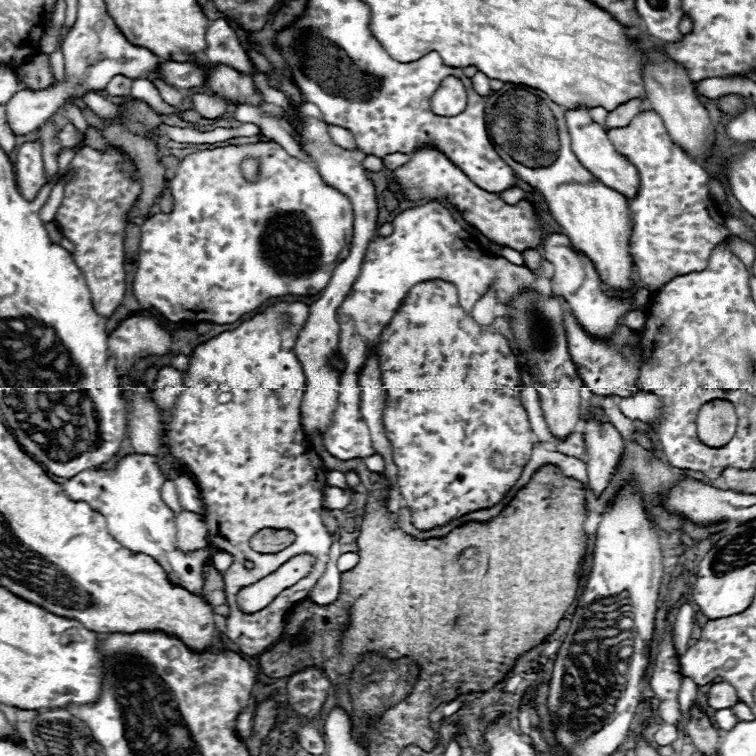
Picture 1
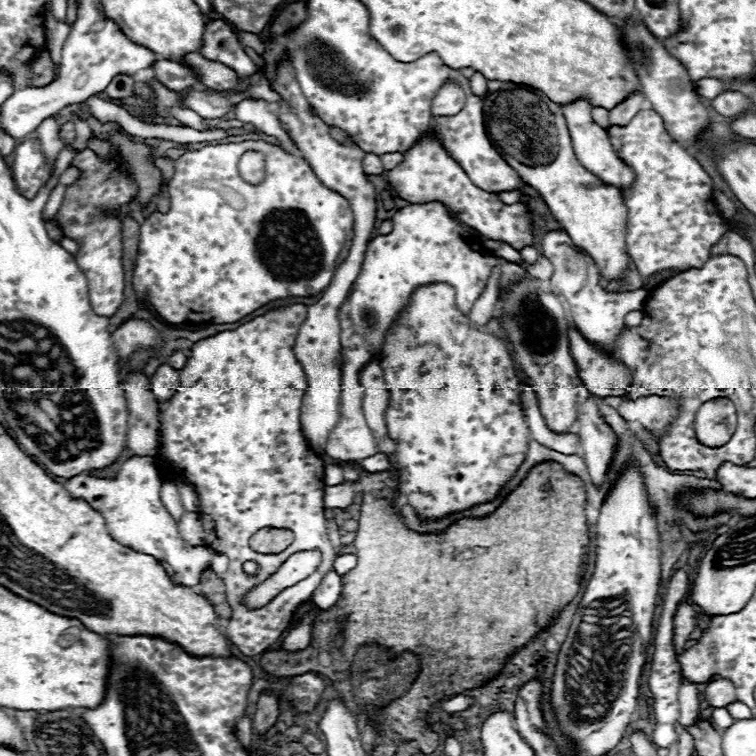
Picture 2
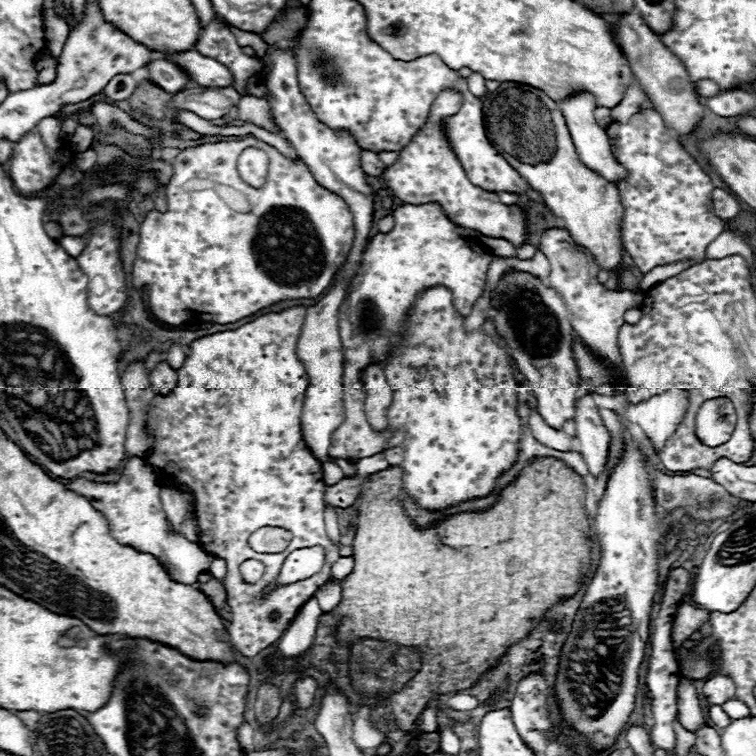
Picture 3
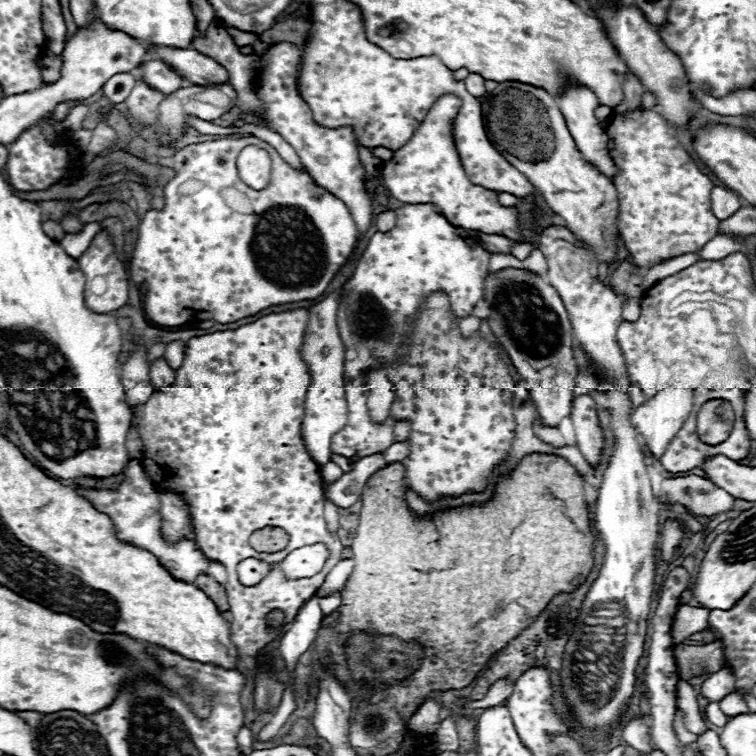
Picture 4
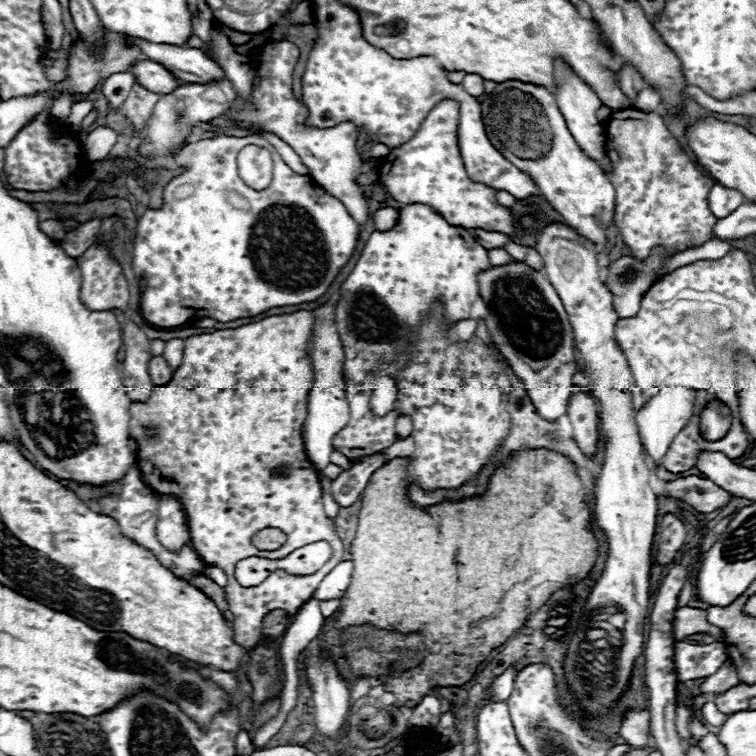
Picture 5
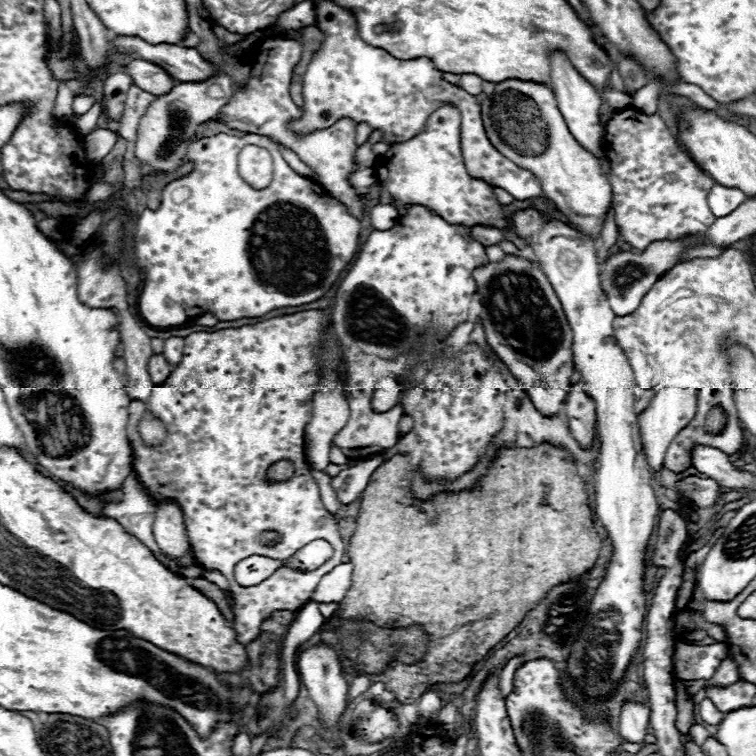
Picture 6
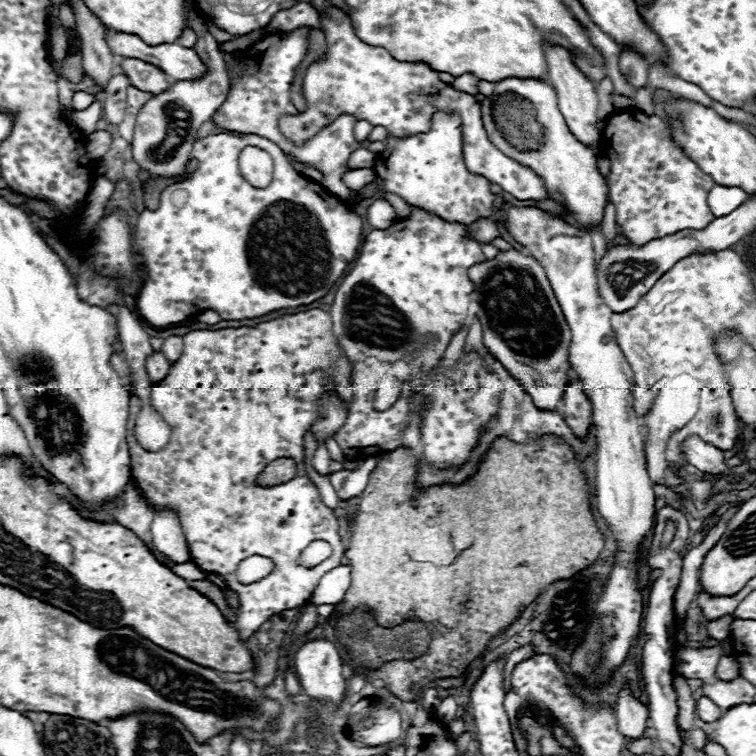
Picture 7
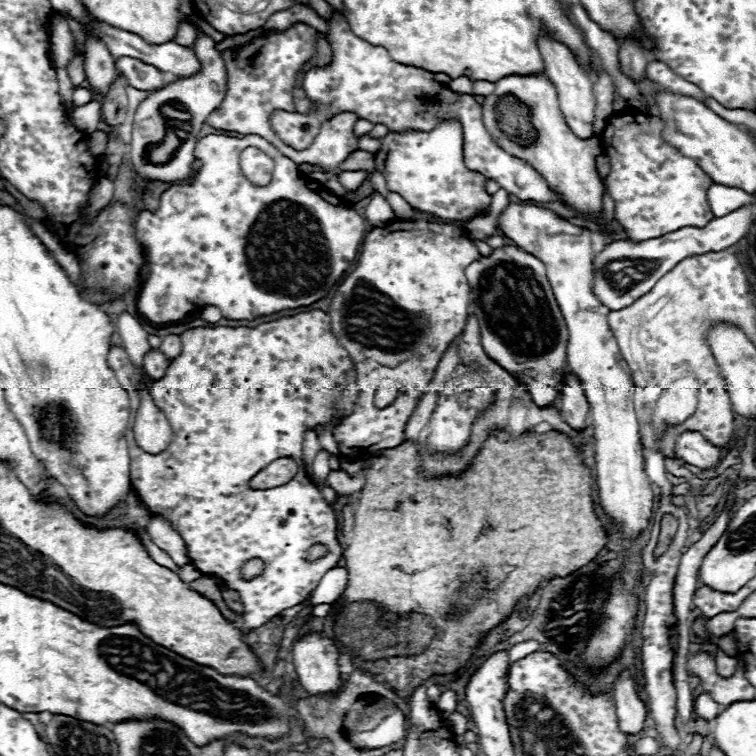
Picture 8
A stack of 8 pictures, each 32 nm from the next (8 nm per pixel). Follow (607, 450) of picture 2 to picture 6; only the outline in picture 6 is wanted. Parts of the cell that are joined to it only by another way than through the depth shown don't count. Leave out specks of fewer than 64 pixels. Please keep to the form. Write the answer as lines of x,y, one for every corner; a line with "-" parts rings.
572,386
566,400
564,400
564,414
568,418
570,430
574,438
588,448
592,438
594,438
594,426
596,426
596,416
594,416
594,402
592,398
580,388

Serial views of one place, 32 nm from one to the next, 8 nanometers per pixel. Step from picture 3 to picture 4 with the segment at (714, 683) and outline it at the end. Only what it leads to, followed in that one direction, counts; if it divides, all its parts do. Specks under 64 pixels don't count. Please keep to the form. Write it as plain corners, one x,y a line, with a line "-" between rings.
720,668
716,674
710,674
710,676
704,680
700,692
702,692
708,700
718,702
718,700
724,698
728,692
732,692
734,686
736,686
734,674
732,674
728,668

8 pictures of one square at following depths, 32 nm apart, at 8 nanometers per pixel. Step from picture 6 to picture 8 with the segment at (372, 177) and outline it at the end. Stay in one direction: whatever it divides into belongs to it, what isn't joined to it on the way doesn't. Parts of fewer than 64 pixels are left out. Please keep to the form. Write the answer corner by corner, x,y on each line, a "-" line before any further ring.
356,170
356,172
342,172
342,174
338,174
338,182
340,182
346,190
356,190
356,188
362,184
362,180
364,180
366,176
370,176
370,174
368,174
368,172
364,172
364,170

